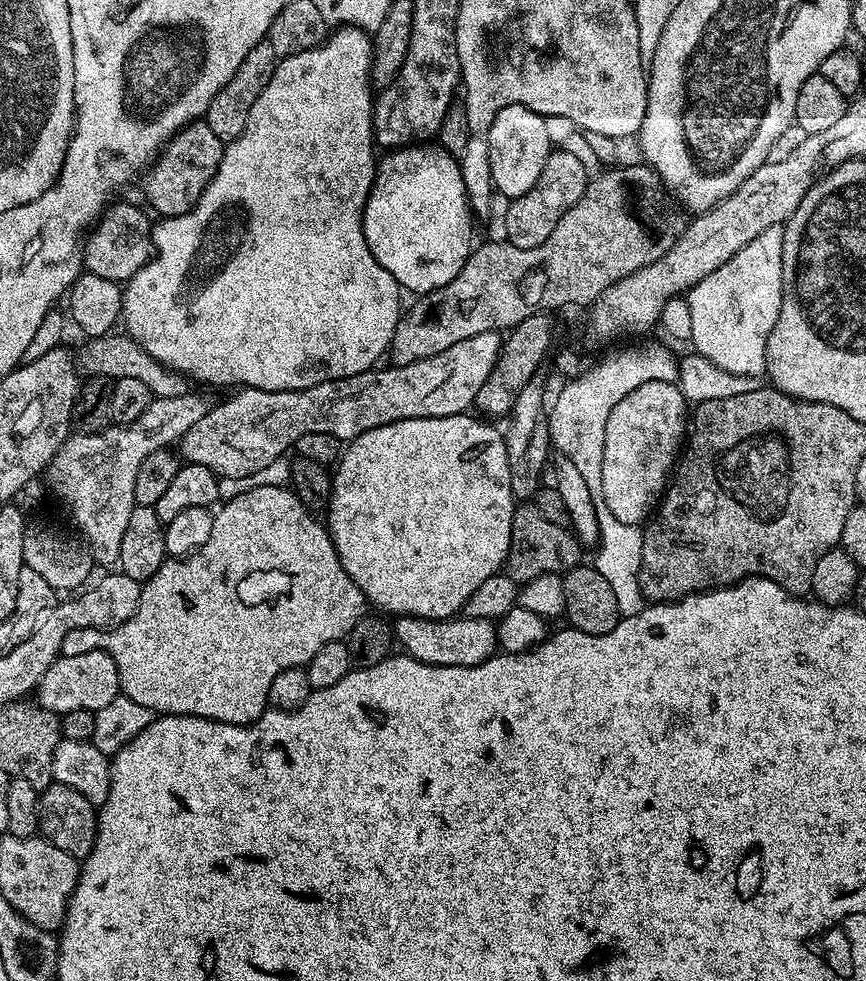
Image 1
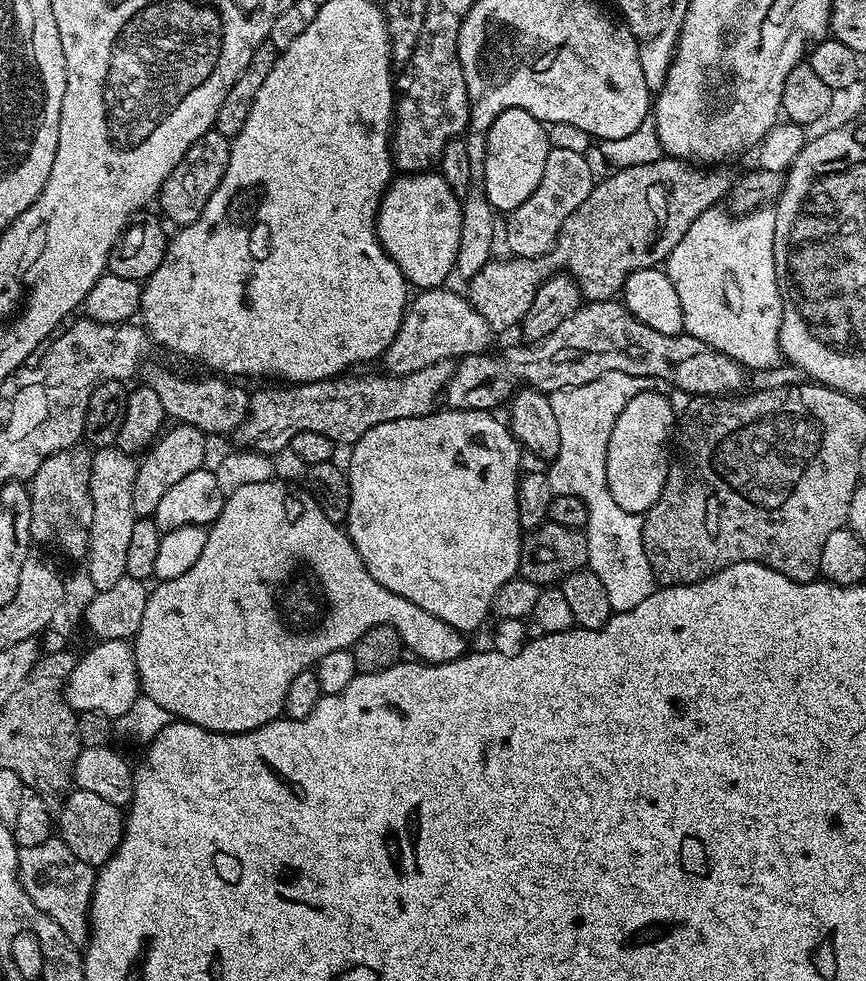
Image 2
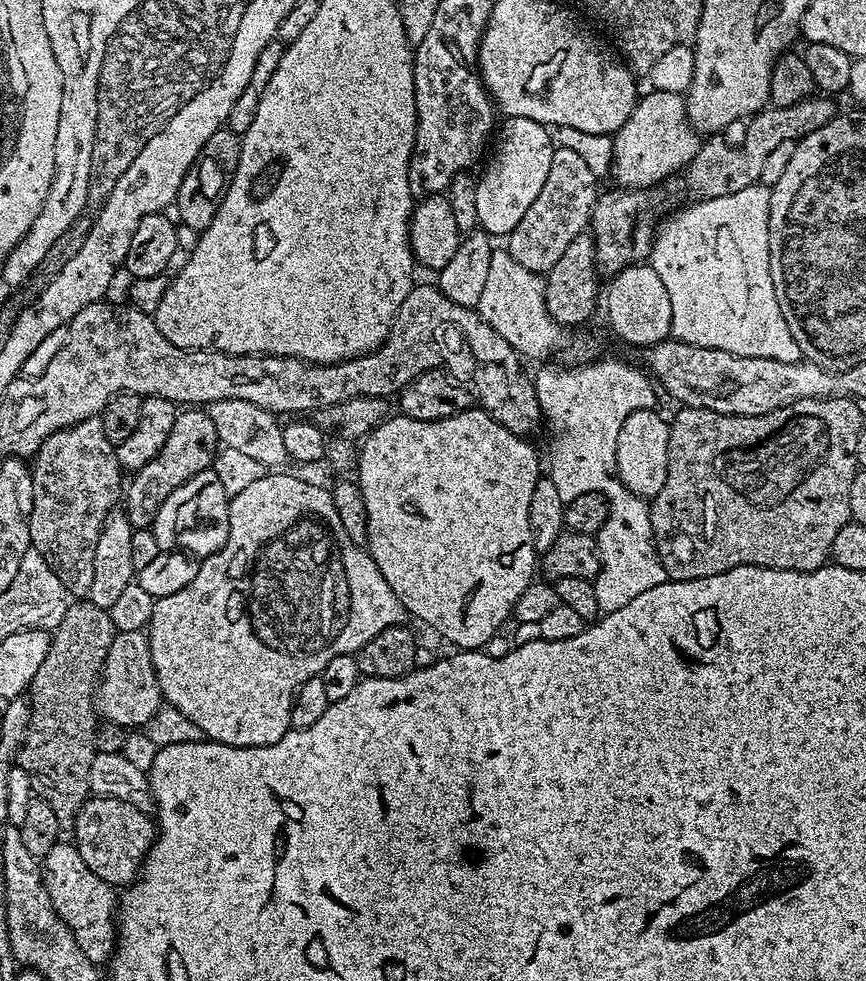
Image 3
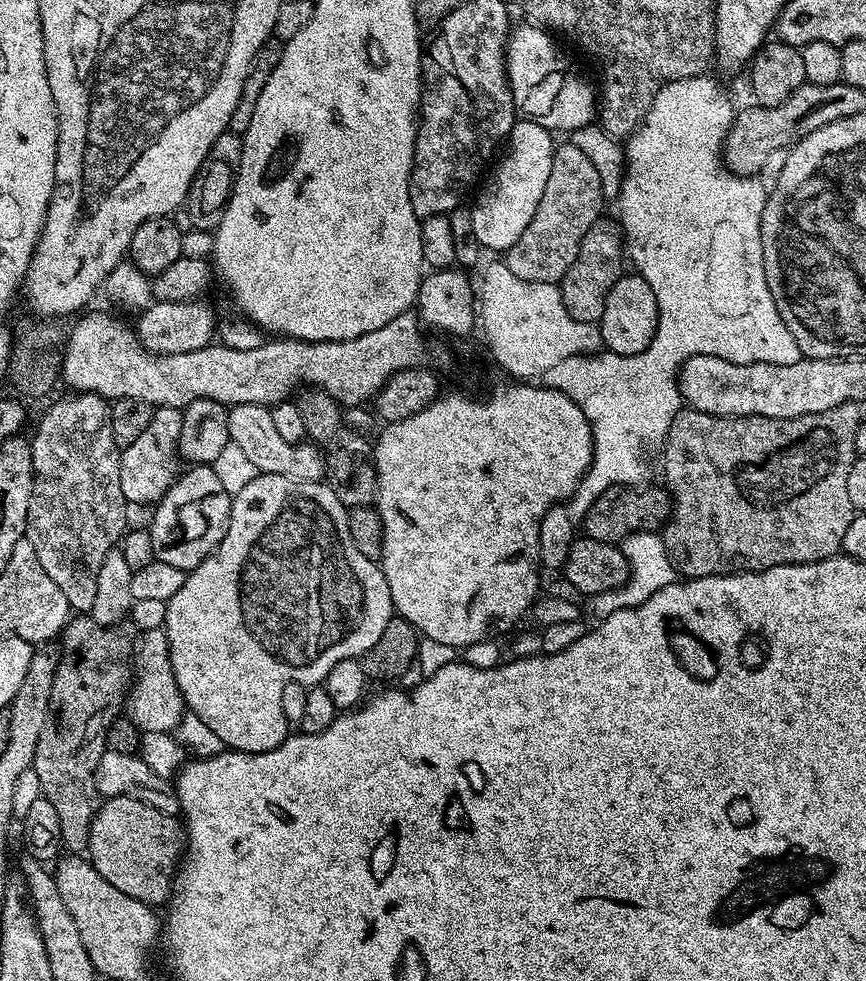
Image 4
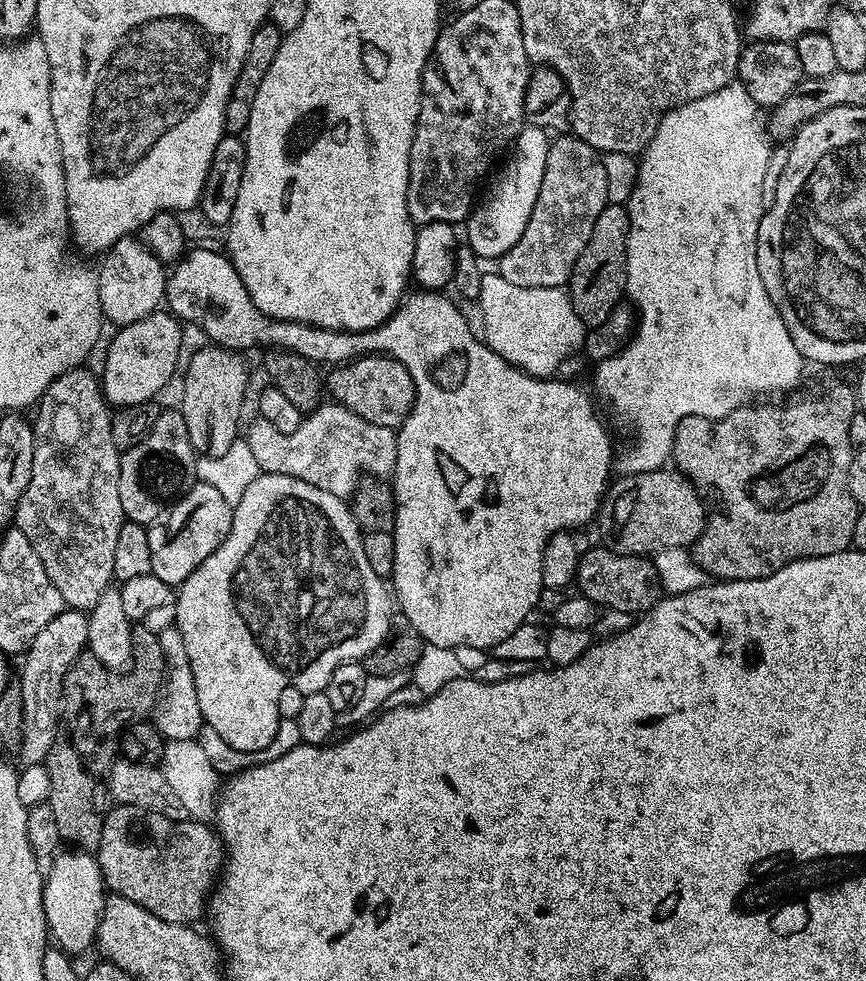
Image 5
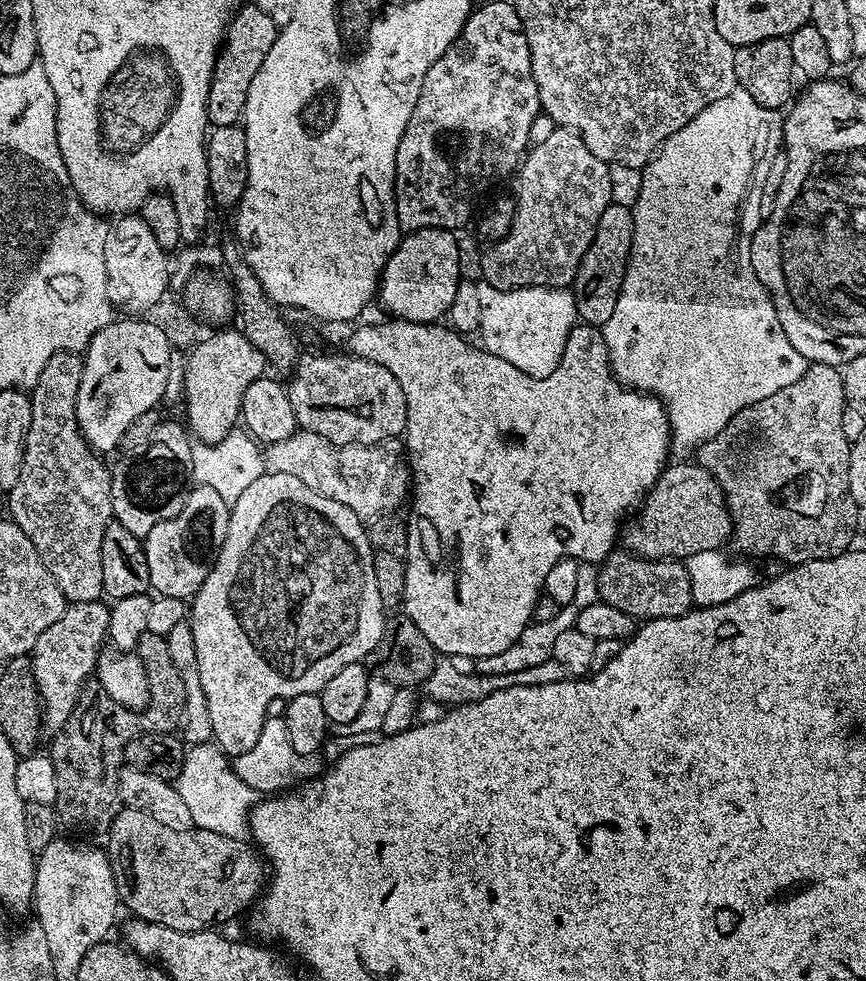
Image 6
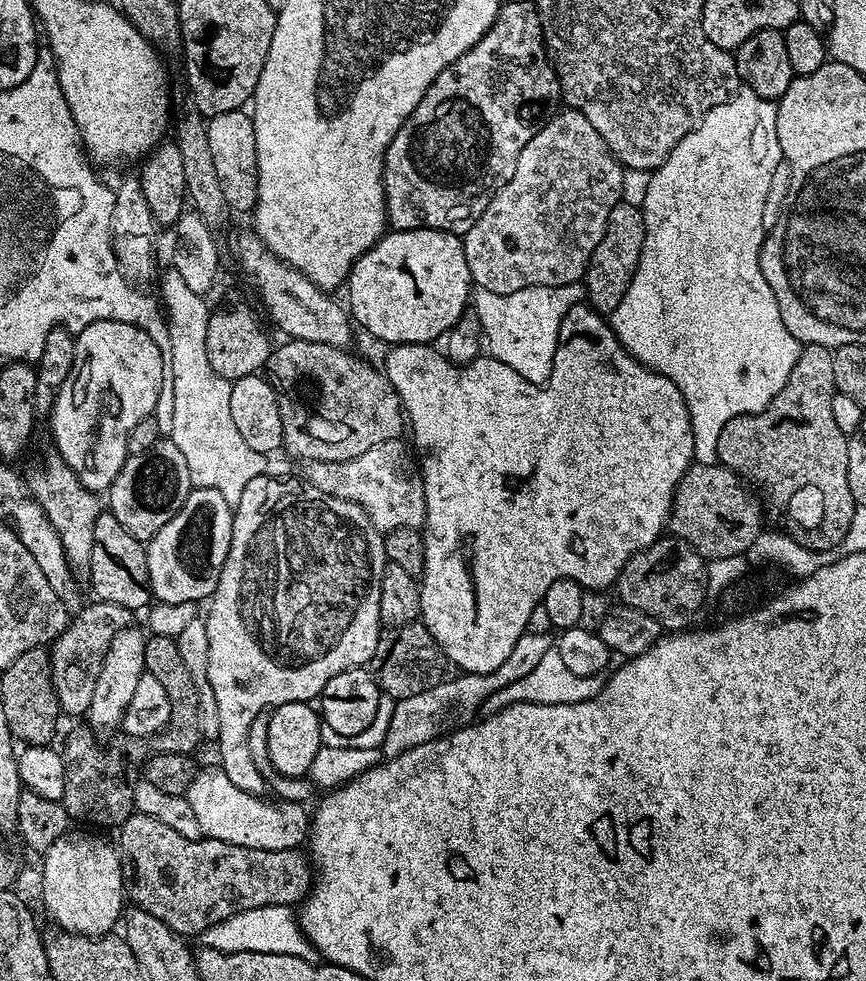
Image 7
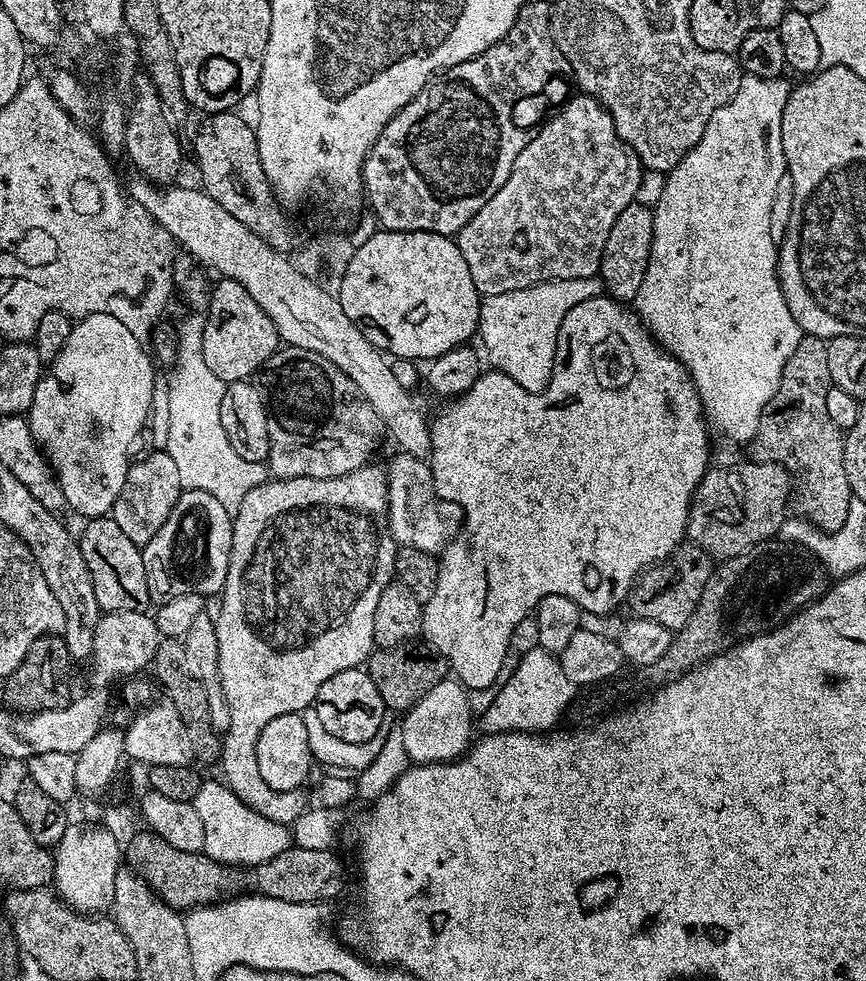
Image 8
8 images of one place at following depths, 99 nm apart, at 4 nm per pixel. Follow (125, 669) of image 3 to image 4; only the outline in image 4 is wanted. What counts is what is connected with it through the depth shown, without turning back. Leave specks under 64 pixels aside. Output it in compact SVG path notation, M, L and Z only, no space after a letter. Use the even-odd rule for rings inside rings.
M163 628L146 630L137 635L130 657L134 675L126 697L126 715L145 732L175 733L186 711L178 682L174 682L174 670L170 666L170 646Z

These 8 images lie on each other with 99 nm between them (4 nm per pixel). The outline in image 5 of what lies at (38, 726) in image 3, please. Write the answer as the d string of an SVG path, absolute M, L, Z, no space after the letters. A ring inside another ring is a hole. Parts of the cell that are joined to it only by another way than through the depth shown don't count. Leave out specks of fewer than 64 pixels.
M142 622L132 629L132 666L123 674L110 671L87 650L81 652L68 668L68 673L64 675L64 694L60 698L60 725L56 728L54 746L50 746L46 761L50 774L50 794L46 803L50 810L54 810L54 823L58 825L58 834L65 845L84 853L94 854L98 850L102 842L102 826L110 807L108 772L118 756L118 737L129 724L143 721L147 717L144 715L155 709L165 675L160 637L154 630L146 630Z

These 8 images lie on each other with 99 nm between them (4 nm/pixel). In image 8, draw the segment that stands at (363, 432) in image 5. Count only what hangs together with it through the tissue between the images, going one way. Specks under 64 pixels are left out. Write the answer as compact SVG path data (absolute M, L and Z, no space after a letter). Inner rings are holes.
M403 451L397 455L389 464L386 464L386 475L388 477L387 531L391 532L392 539L396 541L397 545L439 554L449 544L450 538L455 537L452 535L458 532L458 529L461 527L462 513L459 508L452 506L449 507L448 520L444 517L445 505L442 503L440 495L436 493L432 470L427 459L416 459L409 453Z

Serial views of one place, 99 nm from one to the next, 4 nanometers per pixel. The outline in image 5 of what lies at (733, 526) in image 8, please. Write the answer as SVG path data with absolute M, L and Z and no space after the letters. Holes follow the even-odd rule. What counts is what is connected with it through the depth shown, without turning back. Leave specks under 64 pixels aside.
M665 466L613 479L600 504L598 525L603 547L627 556L651 557L671 548L691 549L702 534L706 505L698 490L675 467Z

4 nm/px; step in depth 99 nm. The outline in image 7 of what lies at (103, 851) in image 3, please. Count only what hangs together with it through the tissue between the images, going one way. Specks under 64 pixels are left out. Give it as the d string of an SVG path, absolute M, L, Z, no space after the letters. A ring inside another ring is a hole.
M134 814L118 829L120 842L118 851L121 872L124 875L124 890L127 899L135 907L146 910L146 914L154 914L158 922L166 922L170 930L179 936L199 937L210 926L218 926L218 922L226 922L226 918L234 918L234 914L242 914L246 910L254 910L262 906L296 906L312 890L314 868L307 855L295 848L247 848L234 846L230 842L201 838L191 840L182 838L175 830L170 830L158 818L150 818Z

